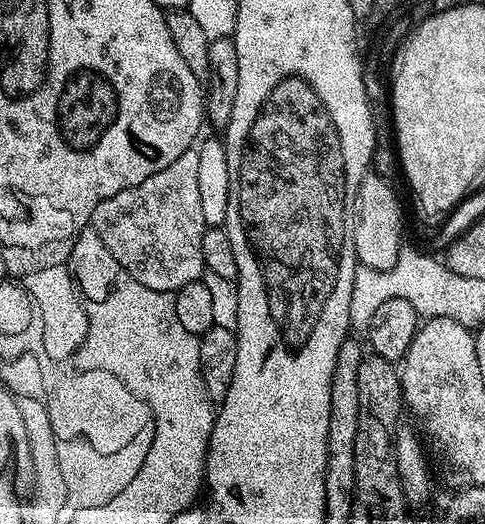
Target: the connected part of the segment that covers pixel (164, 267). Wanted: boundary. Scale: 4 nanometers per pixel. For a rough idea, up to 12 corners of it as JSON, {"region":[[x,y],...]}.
{"region":[[191,147],[96,207],[92,227],[144,287],[204,273]]}

